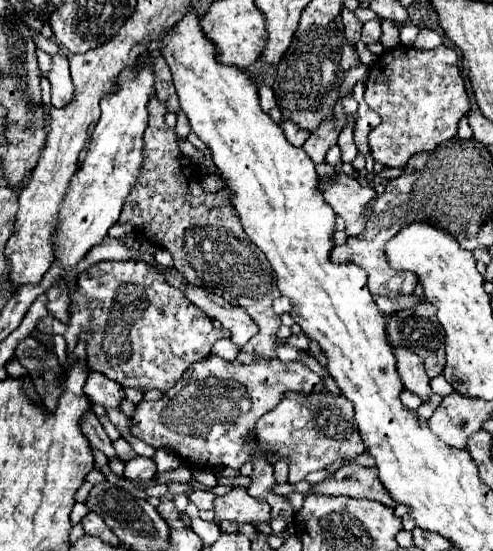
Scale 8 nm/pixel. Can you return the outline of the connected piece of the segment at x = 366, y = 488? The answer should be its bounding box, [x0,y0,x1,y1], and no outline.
[311,464,397,508]

